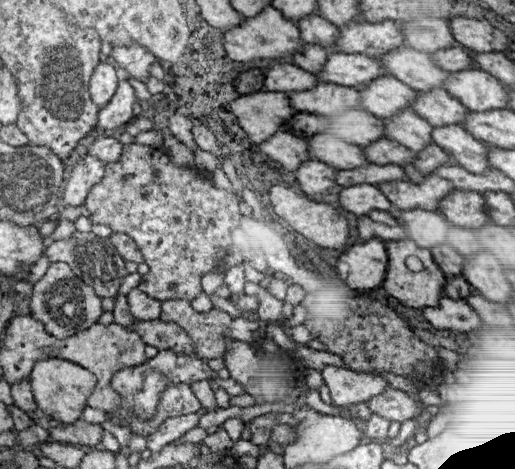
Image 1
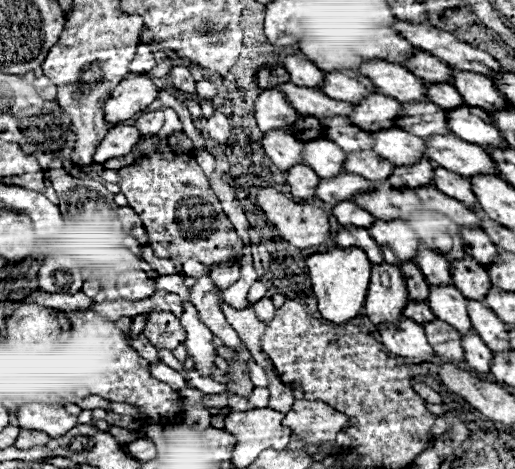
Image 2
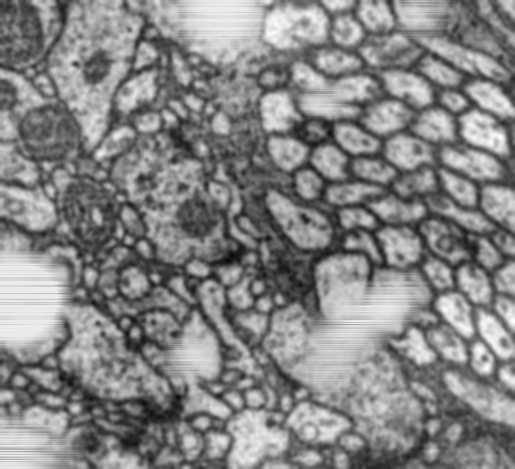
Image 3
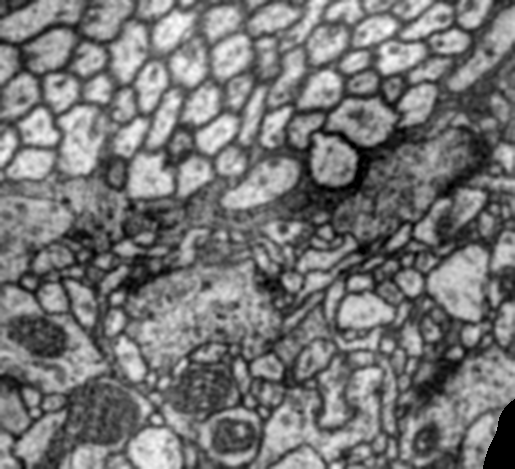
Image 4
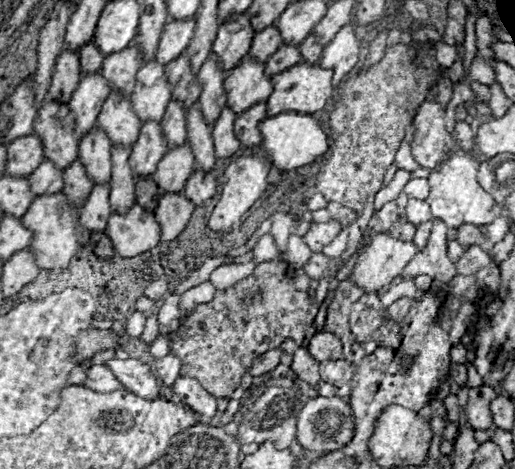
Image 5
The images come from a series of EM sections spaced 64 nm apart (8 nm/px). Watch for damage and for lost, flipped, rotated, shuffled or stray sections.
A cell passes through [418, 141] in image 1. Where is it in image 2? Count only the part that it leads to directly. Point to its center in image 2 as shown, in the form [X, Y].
[402, 149]

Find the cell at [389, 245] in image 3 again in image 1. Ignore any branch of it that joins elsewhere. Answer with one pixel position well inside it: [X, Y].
[429, 228]

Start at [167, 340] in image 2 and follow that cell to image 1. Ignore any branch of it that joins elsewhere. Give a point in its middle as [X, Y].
[163, 336]

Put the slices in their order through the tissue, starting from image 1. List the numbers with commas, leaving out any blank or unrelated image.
1, 4, 5, 3, 2

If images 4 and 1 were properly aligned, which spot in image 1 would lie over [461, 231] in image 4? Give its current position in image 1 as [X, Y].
[358, 412]

